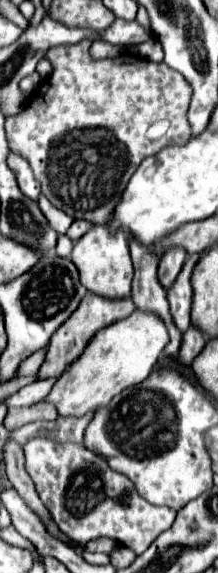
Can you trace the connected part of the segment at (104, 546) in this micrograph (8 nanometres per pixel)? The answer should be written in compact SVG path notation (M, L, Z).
M100 538L100 540L92 540L90 544L86 544L86 548L90 552L104 552L104 554L110 554L116 546L118 546L118 542L110 540L110 538Z

